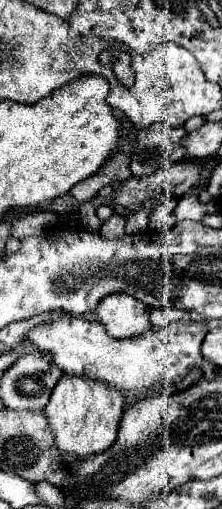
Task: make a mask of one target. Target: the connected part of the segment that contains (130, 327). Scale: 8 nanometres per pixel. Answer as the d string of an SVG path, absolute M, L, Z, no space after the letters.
M112 294L110 298L104 298L96 308L96 314L112 338L136 338L152 328L150 310L142 302L128 298L128 294Z

